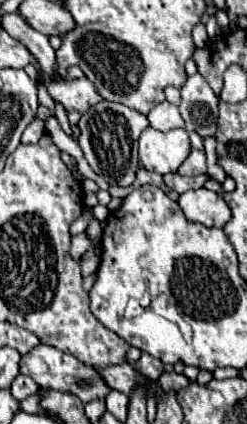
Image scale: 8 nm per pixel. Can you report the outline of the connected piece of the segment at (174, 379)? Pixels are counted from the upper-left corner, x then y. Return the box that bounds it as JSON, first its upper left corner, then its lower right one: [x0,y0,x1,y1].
[159,372,189,392]

